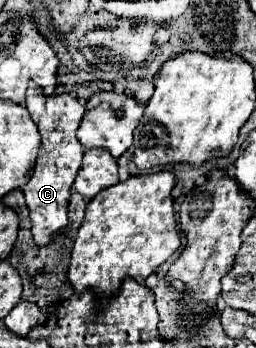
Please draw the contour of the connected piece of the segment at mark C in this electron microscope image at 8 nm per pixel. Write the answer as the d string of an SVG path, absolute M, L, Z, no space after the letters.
M29 89L25 107L39 127L41 133L41 151L37 157L37 163L33 167L33 177L23 187L23 195L27 201L27 207L31 211L31 235L37 245L49 245L53 237L67 227L67 205L71 197L71 185L75 181L75 175L81 167L83 147L77 141L77 129L85 113L85 105L71 97L69 93L63 95L43 95L41 89Z

